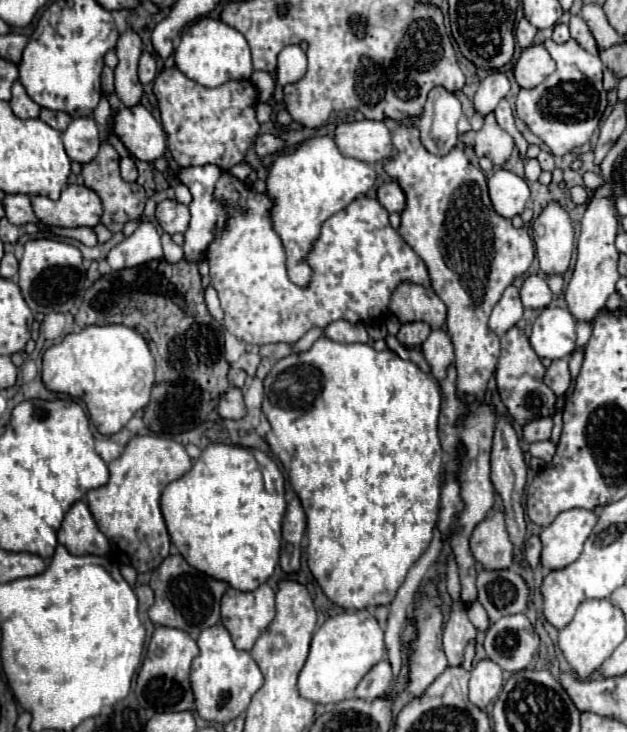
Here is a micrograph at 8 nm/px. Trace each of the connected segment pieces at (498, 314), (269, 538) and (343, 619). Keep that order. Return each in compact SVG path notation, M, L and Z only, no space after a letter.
M508 285L502 299L496 303L492 315L490 315L490 329L498 335L506 333L506 329L514 327L520 317L522 317L522 301L520 301L520 291L514 285Z
M210 443L192 463L190 471L162 491L160 509L172 543L178 547L182 557L194 565L194 569L226 581L230 587L240 591L254 591L274 573L280 555L280 527L286 501L282 471L266 453L240 445Z
M368 609L328 617L314 633L308 659L298 675L298 691L312 703L338 703L352 695L360 679L384 659L384 631Z

